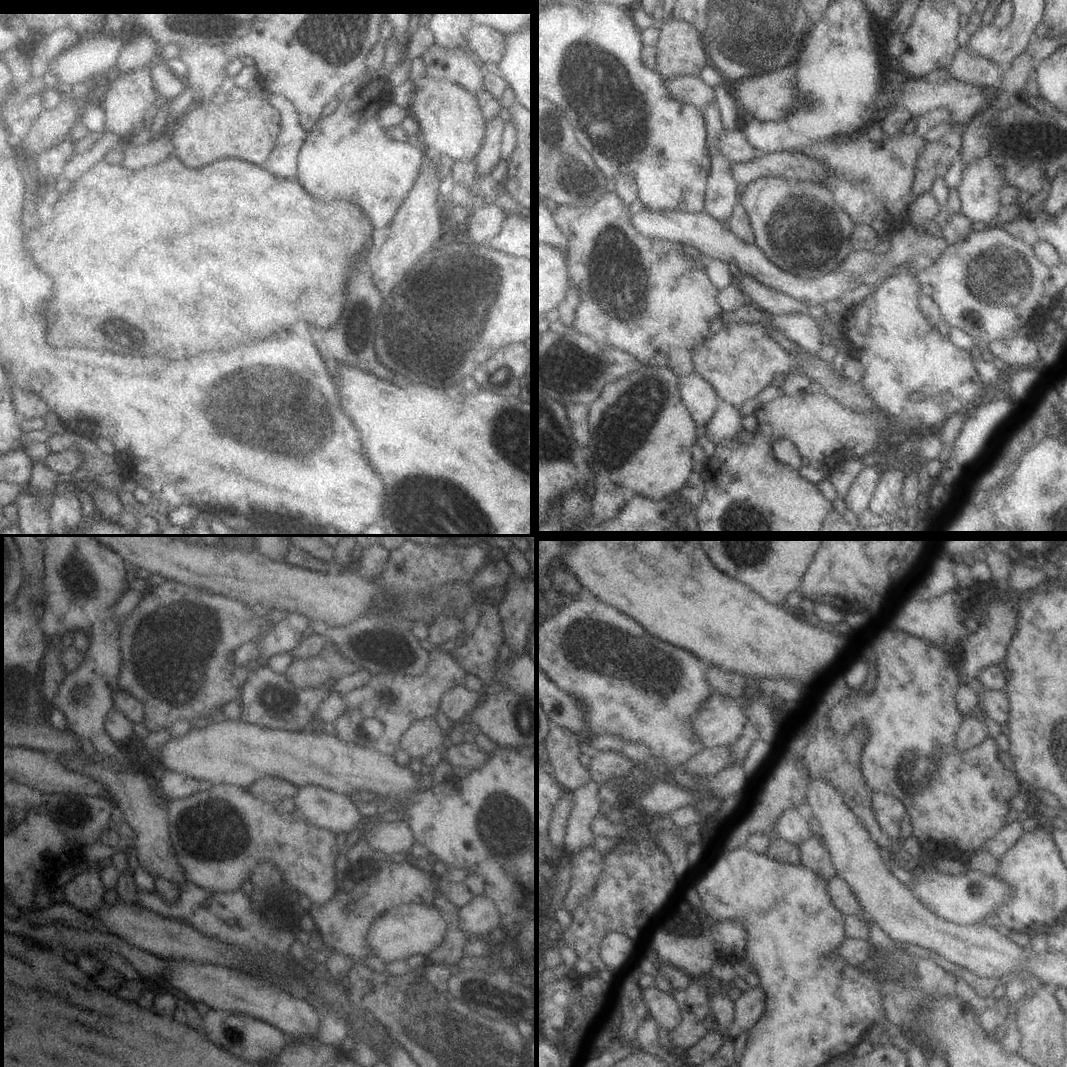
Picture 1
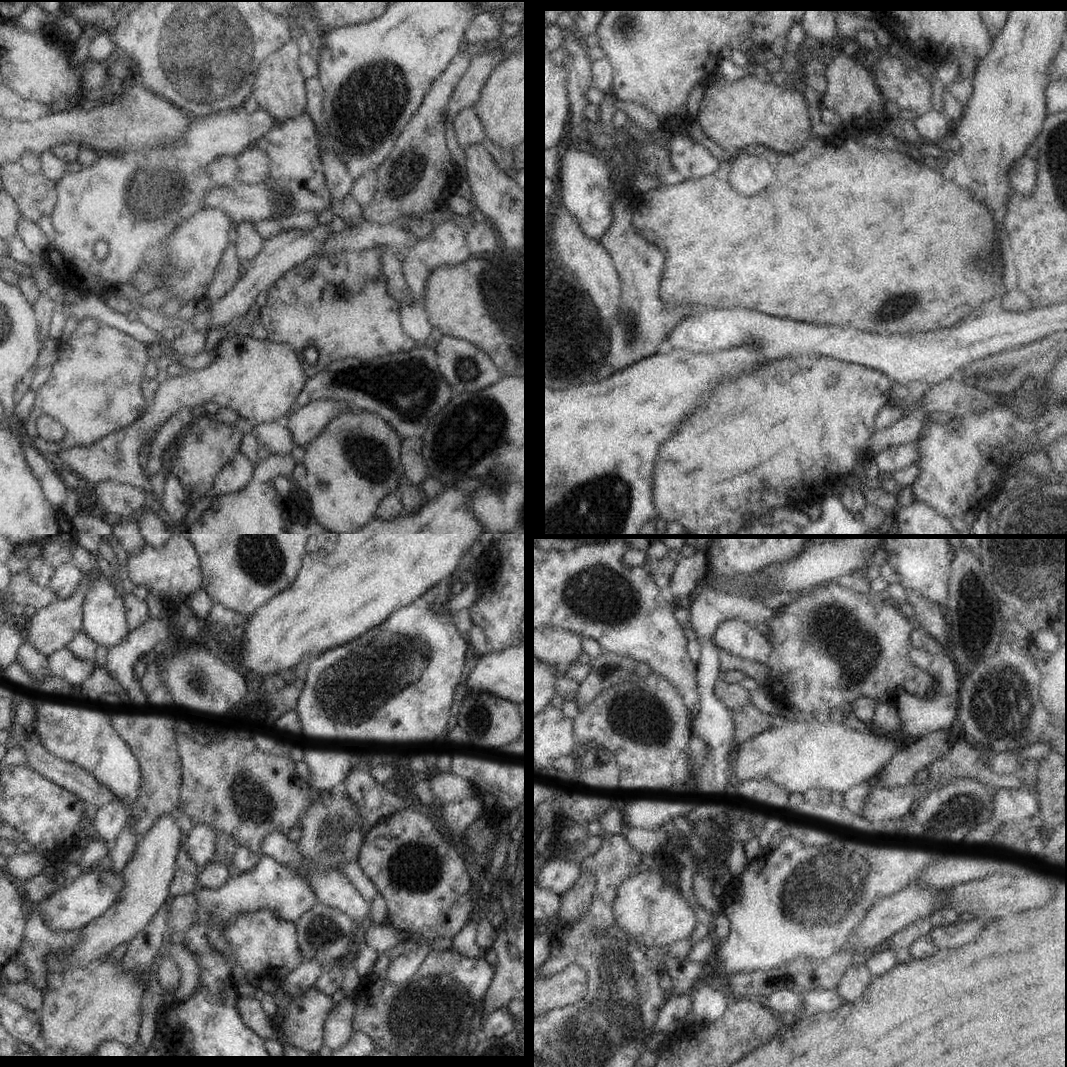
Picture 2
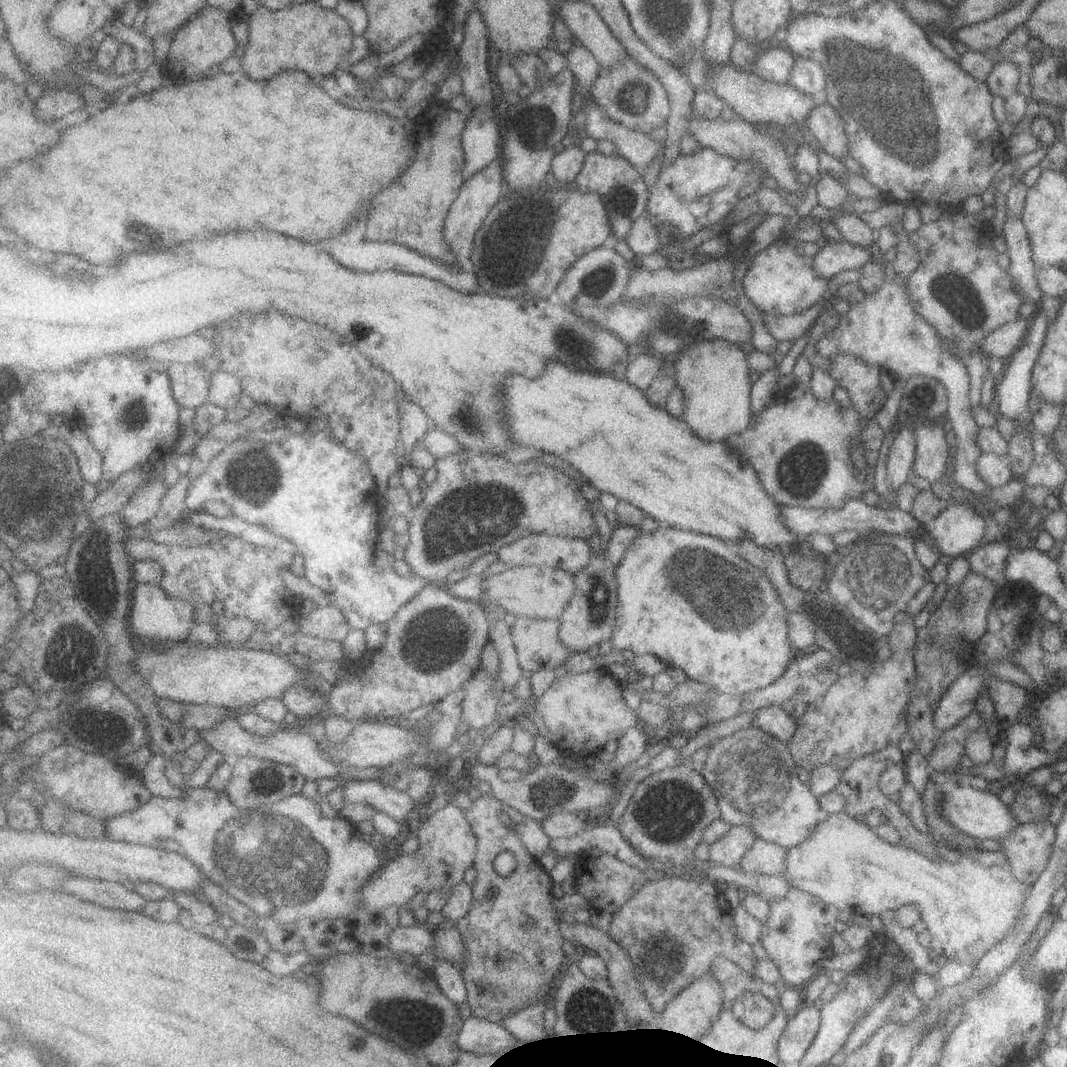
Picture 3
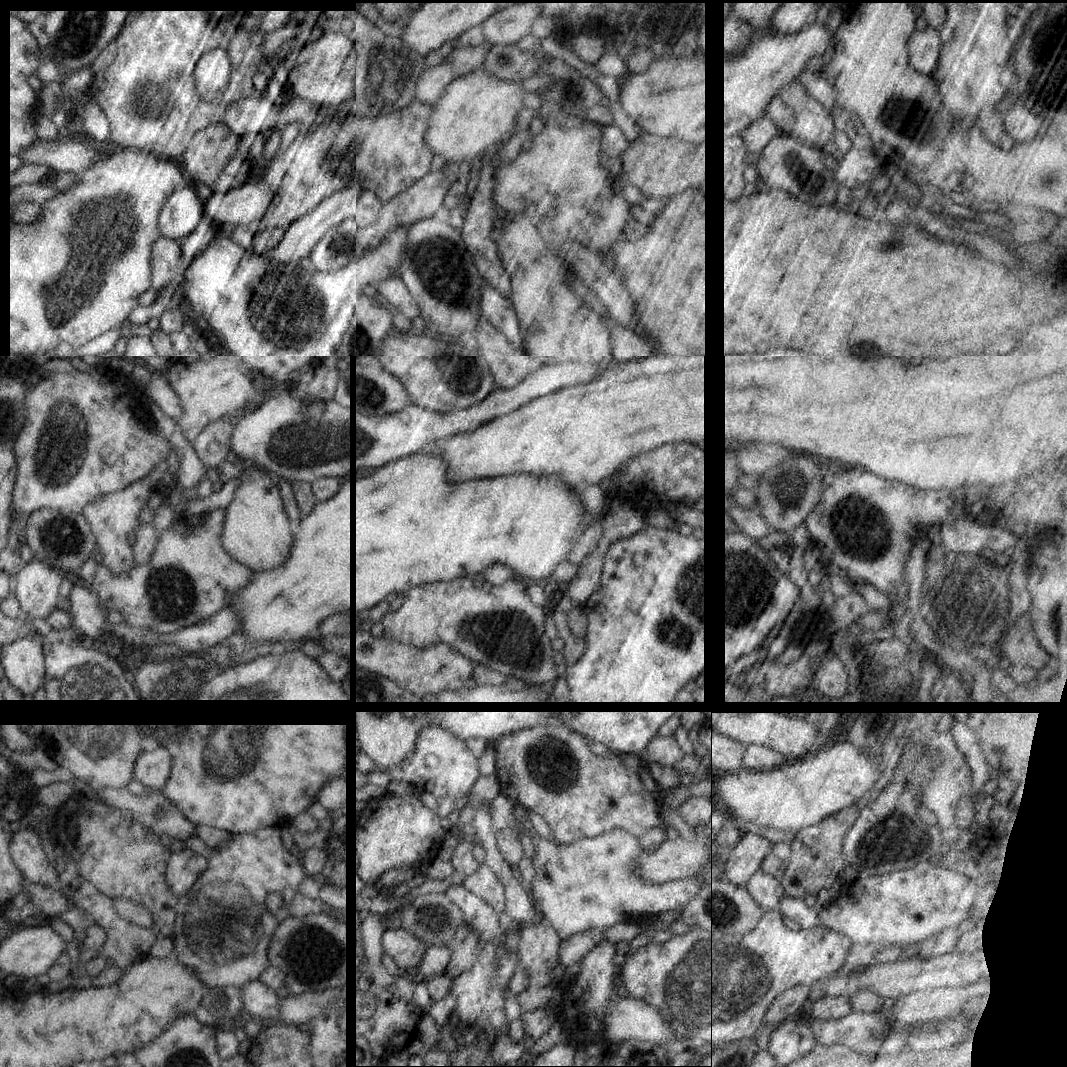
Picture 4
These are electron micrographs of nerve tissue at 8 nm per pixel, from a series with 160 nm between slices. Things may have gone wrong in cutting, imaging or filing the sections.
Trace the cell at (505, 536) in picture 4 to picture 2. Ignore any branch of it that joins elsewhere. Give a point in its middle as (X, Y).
(350, 575)

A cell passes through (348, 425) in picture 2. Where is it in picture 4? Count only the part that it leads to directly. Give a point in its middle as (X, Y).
(255, 532)

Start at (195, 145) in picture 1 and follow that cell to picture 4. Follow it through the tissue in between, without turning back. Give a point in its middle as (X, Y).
(658, 167)

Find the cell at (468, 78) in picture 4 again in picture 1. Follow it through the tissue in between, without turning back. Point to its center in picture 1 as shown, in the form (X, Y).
(451, 117)

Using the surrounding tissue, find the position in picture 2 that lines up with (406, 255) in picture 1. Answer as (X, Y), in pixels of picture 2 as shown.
(577, 258)

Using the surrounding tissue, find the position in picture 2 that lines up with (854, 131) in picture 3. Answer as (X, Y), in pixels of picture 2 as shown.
(190, 228)

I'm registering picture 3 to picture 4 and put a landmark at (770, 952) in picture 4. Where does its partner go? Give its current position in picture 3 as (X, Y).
(208, 828)

